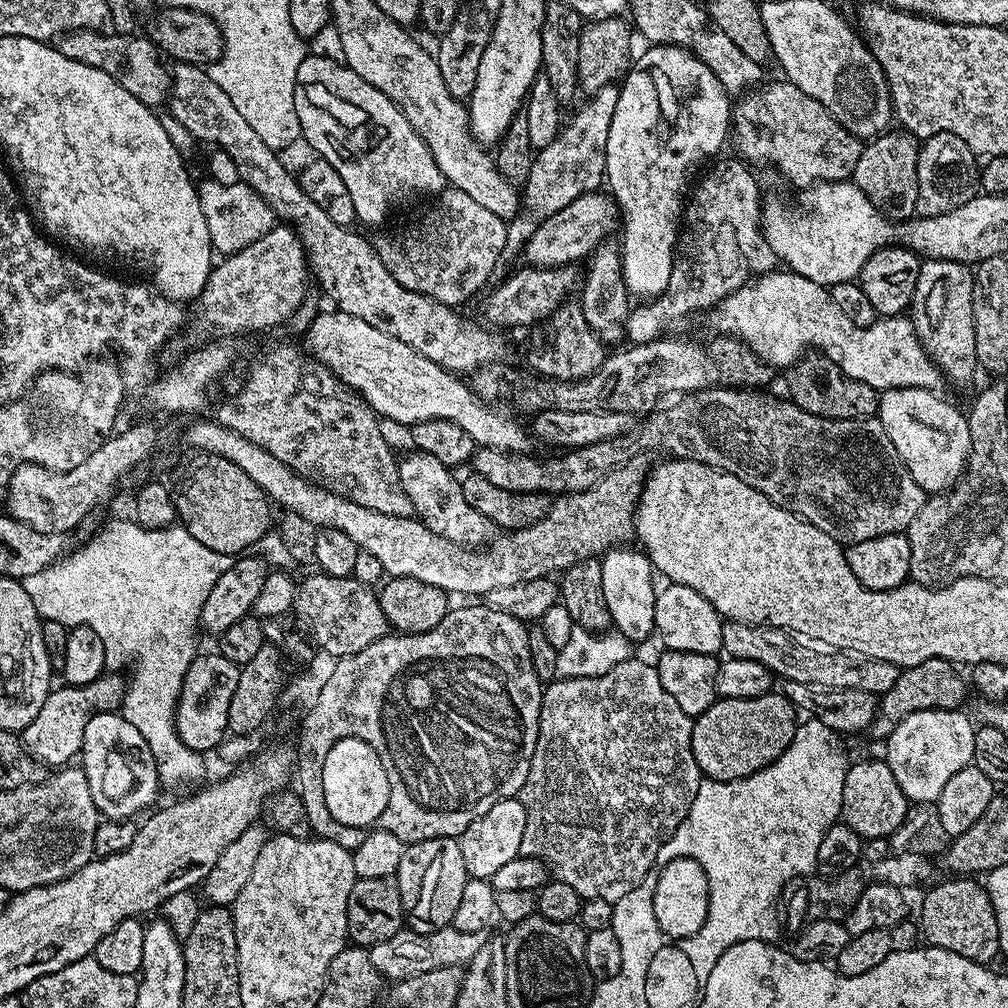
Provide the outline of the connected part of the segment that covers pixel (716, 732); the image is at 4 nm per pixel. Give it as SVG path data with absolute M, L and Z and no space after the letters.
M773 690L754 698L717 698L692 721L692 754L710 780L741 780L770 766L790 746L798 723L797 709Z

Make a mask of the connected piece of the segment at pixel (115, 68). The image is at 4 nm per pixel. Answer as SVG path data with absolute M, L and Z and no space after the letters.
M80 28L77 32L65 32L55 41L54 46L66 58L74 58L74 62L82 62L86 66L101 68L114 82L122 86L122 90L130 90L138 102L149 106L163 105L170 95L172 78L169 69L164 69L165 61L155 44L147 35L141 34L105 34L91 32Z

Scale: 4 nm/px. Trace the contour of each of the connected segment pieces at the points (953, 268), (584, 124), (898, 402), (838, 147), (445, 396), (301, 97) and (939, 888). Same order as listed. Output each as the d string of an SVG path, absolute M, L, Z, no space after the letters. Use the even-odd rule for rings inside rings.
M925 259L920 265L920 273L918 274L918 282L916 283L916 289L912 295L912 302L910 305L910 319L916 336L920 340L920 345L927 350L929 356L932 357L932 361L940 368L941 372L944 373L945 377L949 381L952 380L956 384L964 384L972 376L972 371L977 371L978 365L976 363L976 347L974 346L974 282L972 277L974 275L973 269L966 264L959 264L953 260L929 260Z
M607 84L601 90L594 92L589 98L588 104L584 105L568 123L561 127L559 135L550 145L539 149L531 164L531 172L527 176L522 188L522 207L520 211L507 223L506 242L503 244L502 254L499 255L499 262L491 272L491 281L500 282L504 280L510 272L508 269L516 260L521 257L524 251L525 243L530 235L534 234L538 226L550 218L551 214L556 214L562 210L563 206L568 206L570 202L582 194L597 191L604 182L606 143L609 138L610 122L613 121L614 109L619 98L619 87L613 84Z
M890 388L878 396L878 419L886 438L894 442L914 482L928 494L948 491L964 475L972 452L967 415L940 395L930 388Z
M781 82L757 87L735 101L732 110L730 136L745 161L761 160L773 164L796 190L812 187L821 180L846 180L858 166L861 137L850 134L810 94L798 86ZM765 87L765 88L764 88Z
M339 310L331 311L321 311L312 319L312 324L306 333L307 351L319 364L325 364L344 385L354 392L359 392L362 399L372 405L372 410L377 417L385 421L393 420L394 423L405 424L405 426L426 420L449 420L462 426L462 430L466 430L466 434L470 434L472 441L481 448L496 448L500 452L513 454L524 454L531 449L528 447L534 444L534 440L529 429L525 425L523 428L515 420L517 419L515 415L512 417L504 412L495 412L492 409L495 407L481 400L465 381L464 384L460 381L463 379L459 375L448 372L440 364L430 362L430 358L406 346L406 342L398 342L398 338L390 338L390 334L382 334L382 330L370 326L370 322L362 322L362 318L354 318L354 314L346 314Z
M305 55L296 75L294 110L298 110L303 139L308 139L309 146L317 152L315 155L319 159L334 166L346 188L350 190L357 221L360 224L380 224L399 200L424 196L427 192L443 192L446 181L442 170L438 170L430 150L422 142L418 132L410 126L404 112L386 94L375 89L339 59L336 60L331 60L328 56Z
M948 878L941 884L933 883L927 889L924 901L920 904L920 920L918 928L929 945L933 948L950 950L954 954L962 954L962 958L970 958L975 964L991 965L995 956L1001 955L1000 939L998 938L998 918L994 906L988 897L988 889L983 883L975 884L972 878Z

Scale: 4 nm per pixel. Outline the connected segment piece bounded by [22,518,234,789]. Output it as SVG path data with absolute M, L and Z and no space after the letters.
M132 518L114 521L105 532L71 556L61 559L45 572L30 574L24 579L22 583L26 594L30 594L30 602L34 602L34 610L38 610L41 621L62 622L69 630L77 626L95 630L98 638L102 638L109 669L124 670L120 668L136 660L136 669L126 680L122 705L126 722L146 738L146 746L150 746L150 754L154 754L160 783L165 789L180 788L183 784L202 779L205 757L190 748L176 729L176 703L186 670L190 670L198 655L196 628L201 627L202 608L218 578L230 570L233 557L202 546L202 542L198 542L198 538L191 536L183 526L150 530Z

